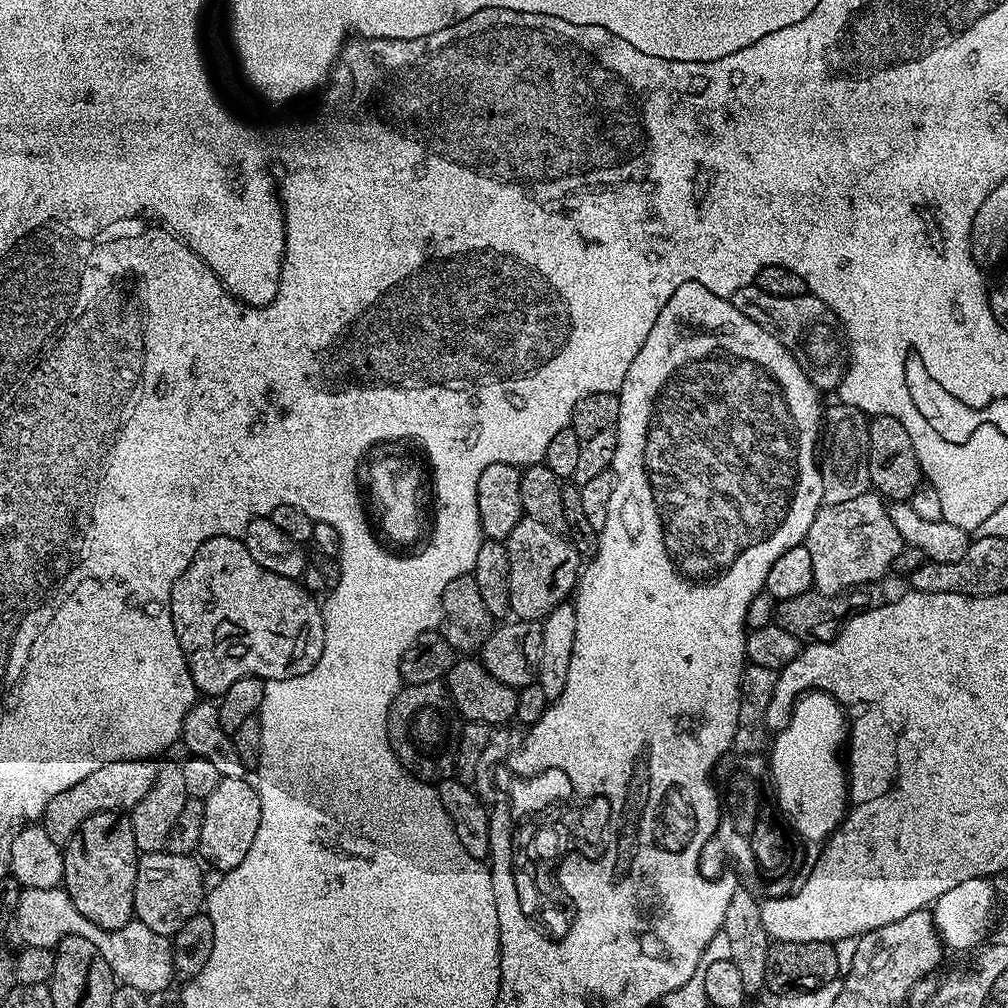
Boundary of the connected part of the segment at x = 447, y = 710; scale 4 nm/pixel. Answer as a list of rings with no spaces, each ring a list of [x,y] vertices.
[[[443,683],[435,684],[410,684],[401,687],[400,693],[396,696],[396,701],[392,703],[391,715],[396,716],[402,723],[408,724],[405,732],[391,733],[392,749],[400,760],[400,763],[412,773],[419,776],[425,782],[439,782],[449,779],[453,775],[456,767],[456,753],[458,751],[458,713],[452,700],[448,697],[448,689]]]

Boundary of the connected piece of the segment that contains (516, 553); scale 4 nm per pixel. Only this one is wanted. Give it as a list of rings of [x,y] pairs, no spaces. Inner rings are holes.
[[[525,516],[514,530],[510,530],[506,547],[510,562],[508,597],[510,612],[515,619],[543,621],[550,610],[565,603],[575,593],[582,571],[582,557],[567,535]]]

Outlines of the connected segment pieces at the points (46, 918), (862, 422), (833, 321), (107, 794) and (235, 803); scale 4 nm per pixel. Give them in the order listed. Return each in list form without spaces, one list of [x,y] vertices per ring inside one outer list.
[[[63,887],[50,890],[23,889],[17,902],[14,932],[20,935],[21,945],[42,946],[50,949],[55,949],[65,936],[86,938],[86,942],[94,942],[102,958],[110,962],[110,970],[115,974],[117,981],[126,986],[134,986],[134,990],[142,990],[149,994],[164,992],[171,986],[176,976],[172,942],[169,937],[154,934],[150,926],[146,926],[135,918],[118,930],[109,932],[102,930],[94,926],[94,922],[78,914],[78,906],[70,902],[70,894],[64,891]]]
[[[839,402],[833,403],[832,409],[826,412],[826,440],[828,436],[828,449],[823,449],[822,459],[819,461],[822,474],[822,498],[824,504],[837,504],[838,502],[851,502],[862,494],[870,491],[870,470],[868,469],[868,422],[869,417],[854,406],[846,406]]]
[[[754,282],[738,289],[730,299],[732,305],[742,310],[746,318],[758,322],[784,343],[786,350],[792,352],[792,356],[802,366],[802,370],[815,388],[839,389],[840,379],[844,376],[849,357],[846,355],[846,340],[842,335],[840,321],[836,319],[830,306],[826,306],[826,302],[811,294],[803,296],[766,294],[766,290],[762,290]]]
[[[149,758],[147,760],[106,762],[106,766],[98,766],[98,770],[94,770],[94,774],[86,774],[86,778],[82,778],[82,782],[74,782],[74,786],[70,786],[70,790],[62,790],[62,794],[58,794],[56,797],[50,798],[50,802],[46,802],[46,810],[42,817],[42,827],[46,830],[46,834],[50,834],[50,839],[55,844],[64,846],[80,829],[82,822],[86,822],[86,818],[99,812],[124,814],[134,806],[138,806],[138,802],[142,802],[142,798],[146,798],[150,786],[154,786],[154,782],[158,778],[161,765],[156,763],[155,759]]]
[[[244,776],[222,778],[217,788],[204,799],[204,817],[202,818],[202,838],[198,849],[221,873],[230,871],[242,858],[246,858],[254,834],[258,834],[258,822],[262,818],[260,793],[257,785],[247,784]]]

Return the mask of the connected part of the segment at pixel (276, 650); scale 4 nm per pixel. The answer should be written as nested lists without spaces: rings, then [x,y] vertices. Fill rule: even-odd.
[[[215,536],[206,542],[202,542],[202,546],[198,546],[198,554],[194,554],[194,558],[190,562],[190,566],[186,566],[182,578],[178,578],[178,582],[174,582],[172,621],[174,622],[176,637],[184,651],[188,669],[194,678],[197,693],[208,698],[218,698],[223,692],[230,690],[230,686],[234,686],[234,682],[238,682],[238,678],[258,676],[261,680],[267,682],[306,674],[315,666],[318,658],[322,658],[322,650],[324,649],[324,614],[317,597],[308,592],[300,580],[282,578],[282,574],[274,574],[270,570],[266,570],[266,566],[258,566],[258,562],[254,562],[254,558],[250,558],[250,550],[246,550],[243,539],[234,536]]]

